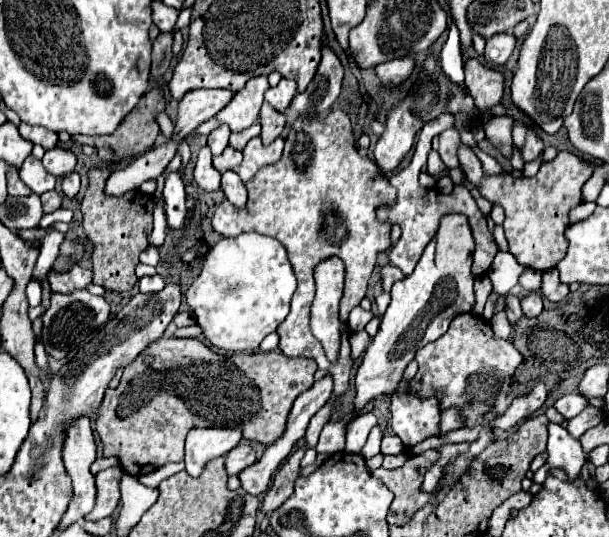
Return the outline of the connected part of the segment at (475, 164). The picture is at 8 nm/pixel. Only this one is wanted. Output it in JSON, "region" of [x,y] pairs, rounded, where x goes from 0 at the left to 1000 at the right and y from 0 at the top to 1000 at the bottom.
{"region":[[[757,268],[750,291],[757,320],[790,358],[790,365],[803,376],[819,376],[829,387],[826,425],[829,439],[836,428],[836,469],[849,480],[849,488],[888,507],[905,503],[905,492],[915,492],[931,466],[931,447],[924,443],[924,428],[934,421],[931,399],[938,384],[947,384],[954,376],[957,346],[944,346],[944,339],[964,339],[974,324],[974,309],[938,283],[918,283],[911,298],[892,305],[875,331],[846,331],[839,324],[796,328],[790,320],[787,294],[770,272]]]}

